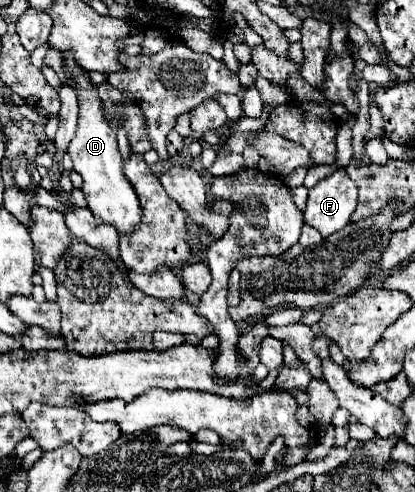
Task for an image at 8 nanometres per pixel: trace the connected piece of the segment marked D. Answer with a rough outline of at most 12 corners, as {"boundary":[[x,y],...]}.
{"boundary":[[64,53],[78,91],[68,145],[88,209],[130,235],[142,205],[122,171],[96,87]]}

